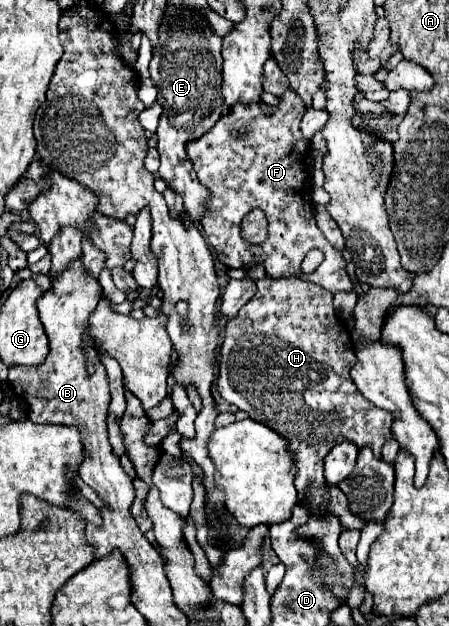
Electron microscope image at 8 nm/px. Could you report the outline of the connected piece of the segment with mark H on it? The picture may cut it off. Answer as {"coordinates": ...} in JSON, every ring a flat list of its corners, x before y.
{"coordinates":[[265,276,263,280,257,282,255,296,241,308,239,316,235,320,229,320,225,326,221,354,219,354,219,378,217,378,217,390,229,404,235,404,239,410,245,410,251,420,269,426,281,438,287,440,289,452,297,466,295,488,301,494,303,502,307,498,307,488,311,494,311,504,305,502,305,506,311,510,313,516,305,526,299,528,299,532,307,534,309,538,321,544,323,556,319,558,319,564,323,568,323,578,327,580,327,586,341,600,347,598,347,592,353,586,353,572,351,564,345,560,337,544,339,534,343,530,337,516,333,514,329,514,327,518,319,516,319,506,327,500,323,456,327,456,327,452,343,440,351,440,359,448,371,446,375,456,379,456,385,440,391,434,391,424,393,424,391,412,375,408,373,404,363,400,361,392,355,388,349,376,351,364,355,364,355,354,351,350,351,334,345,322,339,320,333,312,333,294,297,276,287,276,287,278]]}

